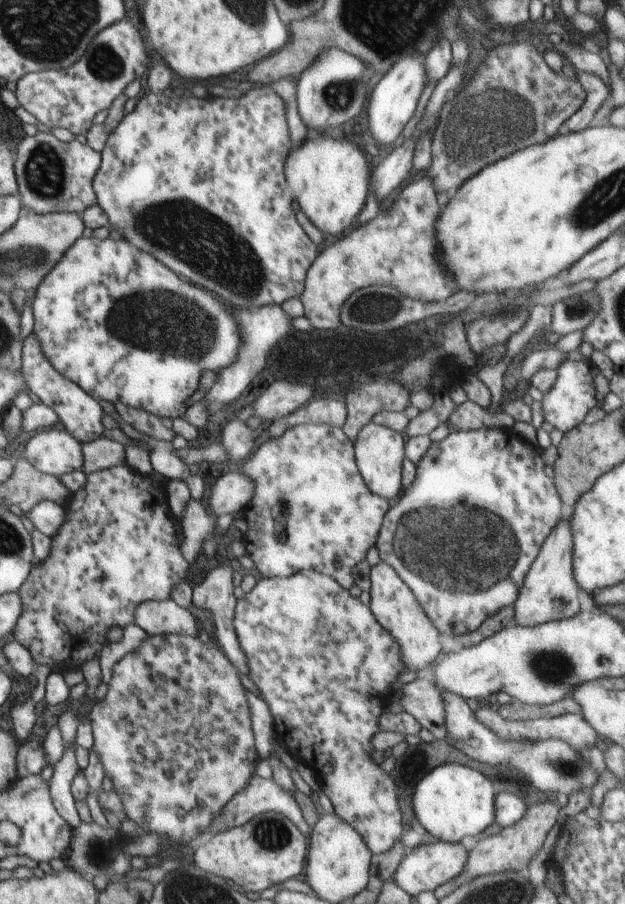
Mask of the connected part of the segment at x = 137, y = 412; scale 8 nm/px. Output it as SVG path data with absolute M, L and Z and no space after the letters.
M116 402L115 408L119 416L128 425L140 432L140 434L148 436L148 438L156 438L158 441L172 443L172 440L177 436L167 421L146 412L146 410L131 408L126 404L122 404L122 402Z

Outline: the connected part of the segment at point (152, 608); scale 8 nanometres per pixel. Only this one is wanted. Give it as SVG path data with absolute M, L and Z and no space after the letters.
M172 598L167 600L146 600L136 606L134 622L149 636L156 634L184 634L201 636L198 632L198 615L178 606Z

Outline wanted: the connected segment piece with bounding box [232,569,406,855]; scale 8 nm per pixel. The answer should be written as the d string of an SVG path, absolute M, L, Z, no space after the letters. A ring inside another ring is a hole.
M311 569L287 577L263 577L258 580L251 592L237 600L232 624L248 660L249 678L260 690L260 699L268 704L274 720L274 730L283 741L285 749L298 762L301 761L314 770L320 792L328 796L334 805L335 814L360 834L373 855L383 854L393 848L405 831L398 806L398 792L390 773L374 764L370 754L374 750L372 736L383 730L379 720L386 713L386 704L392 700L394 692L391 686L400 672L406 671L398 642L390 636L390 632L382 628L370 608L364 606L359 598L353 598L349 590L342 588L330 576ZM346 652L360 652L362 662L348 664L350 654Z

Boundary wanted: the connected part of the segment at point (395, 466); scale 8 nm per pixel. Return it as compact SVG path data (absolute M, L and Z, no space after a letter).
M371 421L358 432L358 438L353 444L356 463L368 489L388 501L398 496L402 488L402 470L405 458L405 443L401 434L386 426L378 426Z

